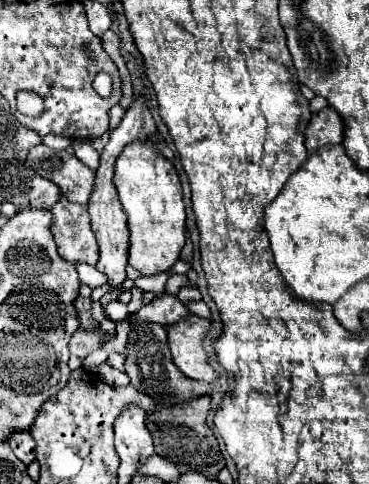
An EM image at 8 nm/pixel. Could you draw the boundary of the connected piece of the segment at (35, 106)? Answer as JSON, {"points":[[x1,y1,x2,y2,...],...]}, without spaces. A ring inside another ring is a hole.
{"points":[[20,91,16,96,18,110,28,116,36,117,44,109,43,101,32,92]]}

